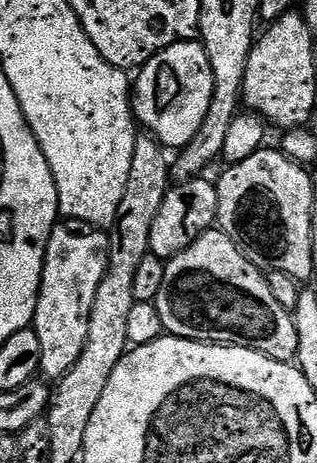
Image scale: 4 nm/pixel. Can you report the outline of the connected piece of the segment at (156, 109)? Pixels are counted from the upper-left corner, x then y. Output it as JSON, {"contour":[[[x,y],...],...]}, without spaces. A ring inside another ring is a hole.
{"contour":[[[201,40],[178,41],[161,49],[137,70],[132,85],[134,120],[147,134],[167,150],[180,151],[200,131],[204,115],[208,115],[208,103],[212,103],[214,80],[212,63],[208,63],[206,48]]]}

